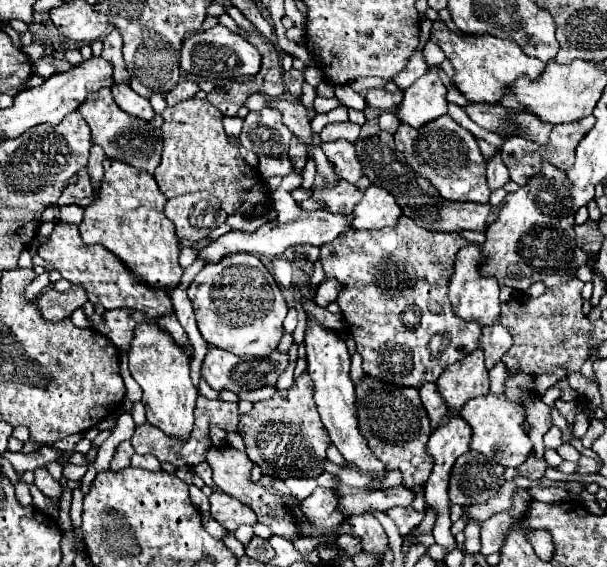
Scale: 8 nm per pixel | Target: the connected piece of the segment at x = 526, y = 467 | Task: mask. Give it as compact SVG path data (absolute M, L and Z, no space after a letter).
M532 450L530 456L528 456L528 460L518 466L518 476L526 476L530 480L540 480L544 476L546 468L548 468L546 460L544 458L536 458L536 454Z

